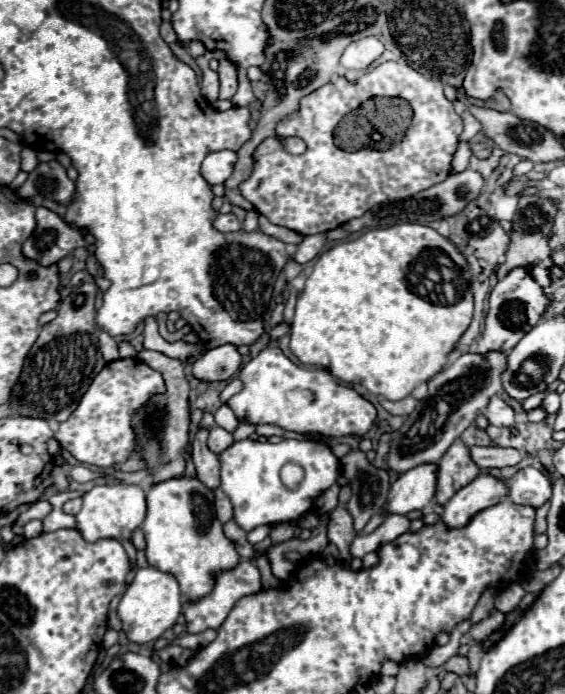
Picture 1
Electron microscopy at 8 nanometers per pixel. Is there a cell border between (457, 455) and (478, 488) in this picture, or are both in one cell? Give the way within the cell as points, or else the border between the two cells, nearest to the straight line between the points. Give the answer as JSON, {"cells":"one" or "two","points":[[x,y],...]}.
{"cells":"two","points":[[442,508],[459,489],[471,483],[480,473]]}

